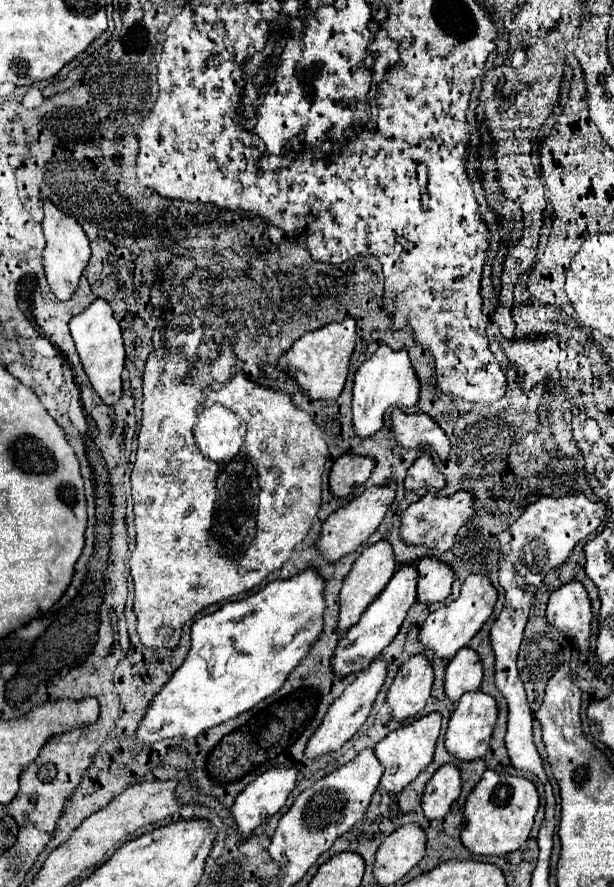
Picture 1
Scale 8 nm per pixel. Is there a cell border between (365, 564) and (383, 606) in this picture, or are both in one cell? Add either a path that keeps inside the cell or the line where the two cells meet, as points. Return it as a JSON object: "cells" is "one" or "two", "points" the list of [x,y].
{"cells":"two","points":[[350,628],[359,622],[361,614],[365,612],[367,606],[370,606],[373,600],[376,600],[377,596],[385,589],[396,569]]}

